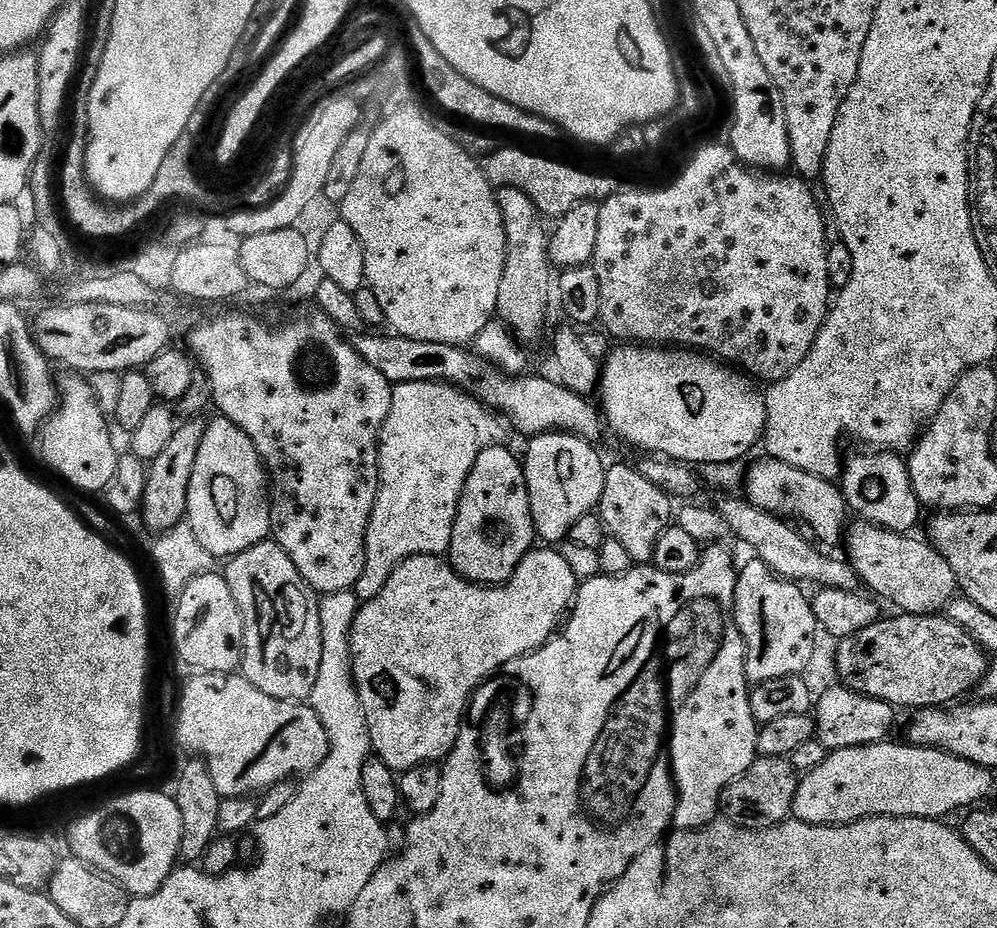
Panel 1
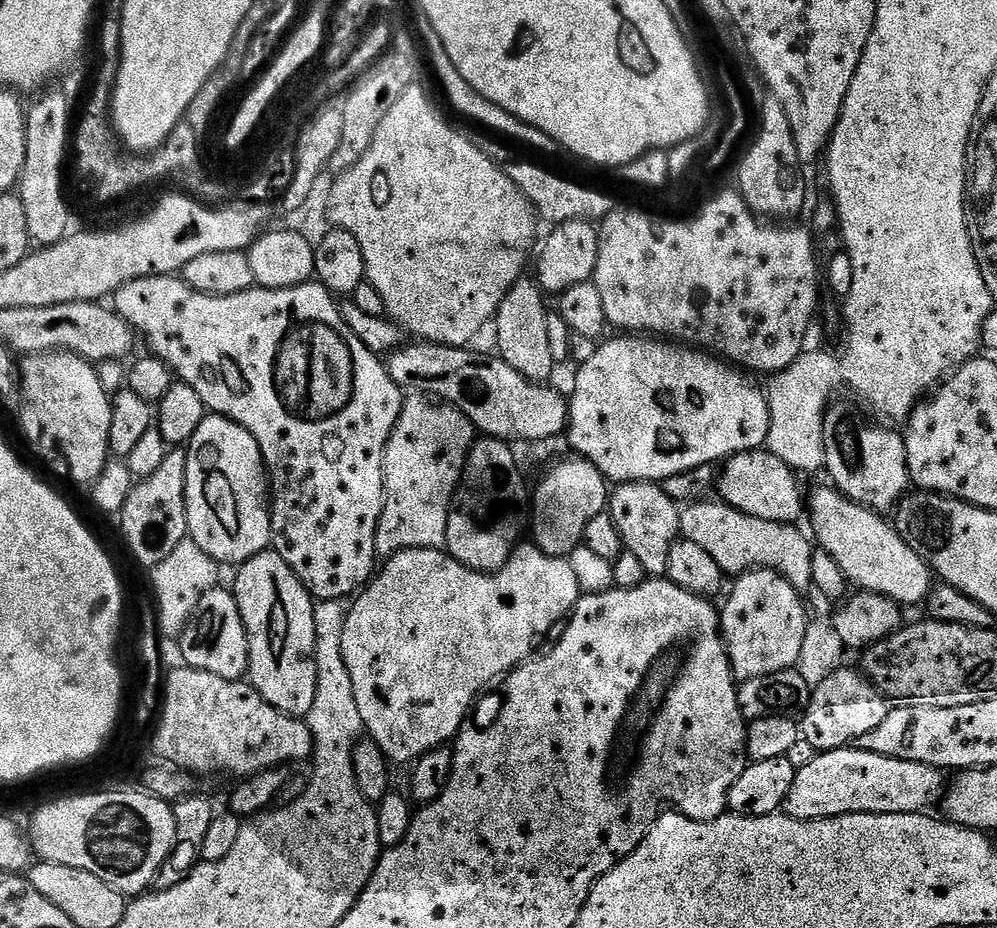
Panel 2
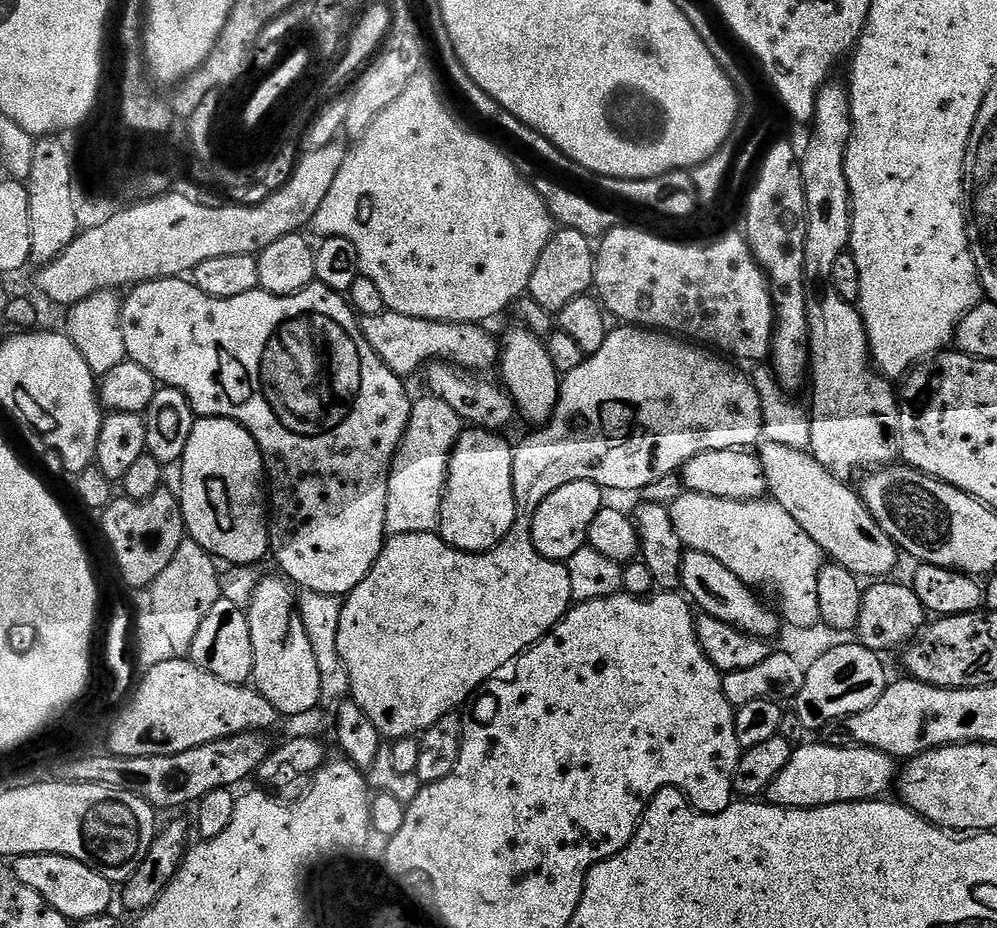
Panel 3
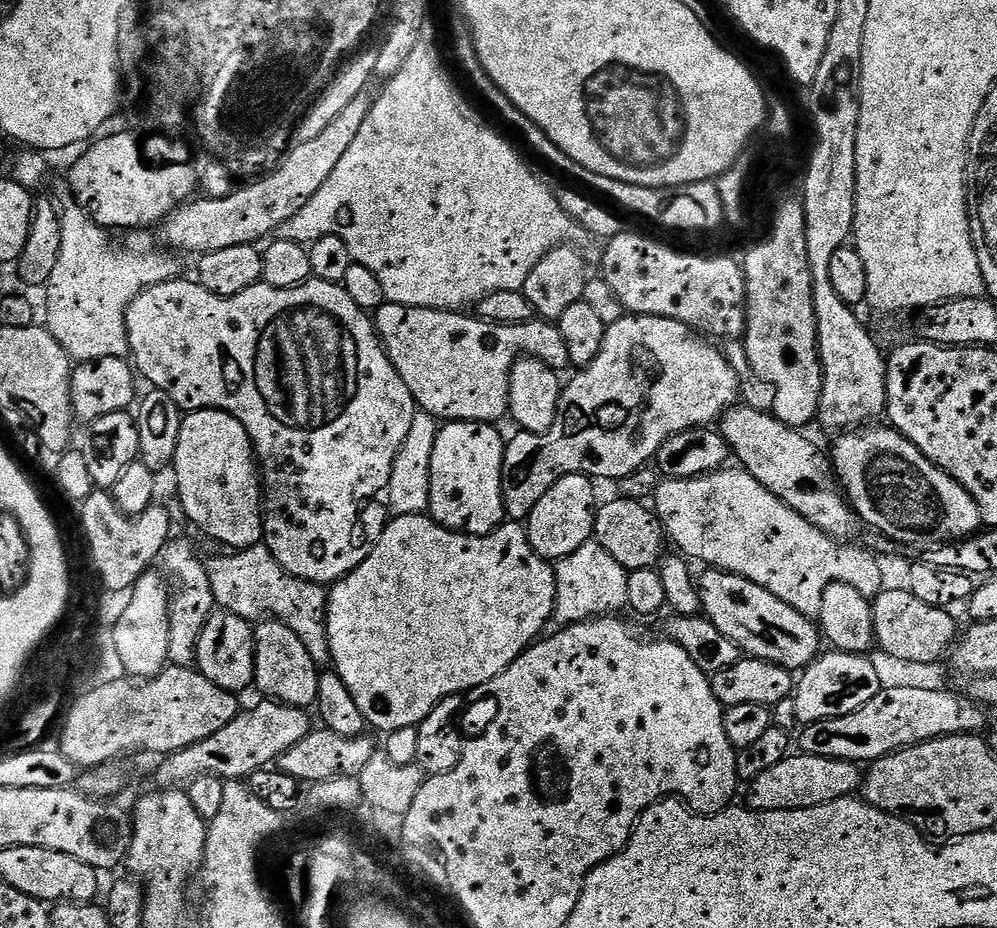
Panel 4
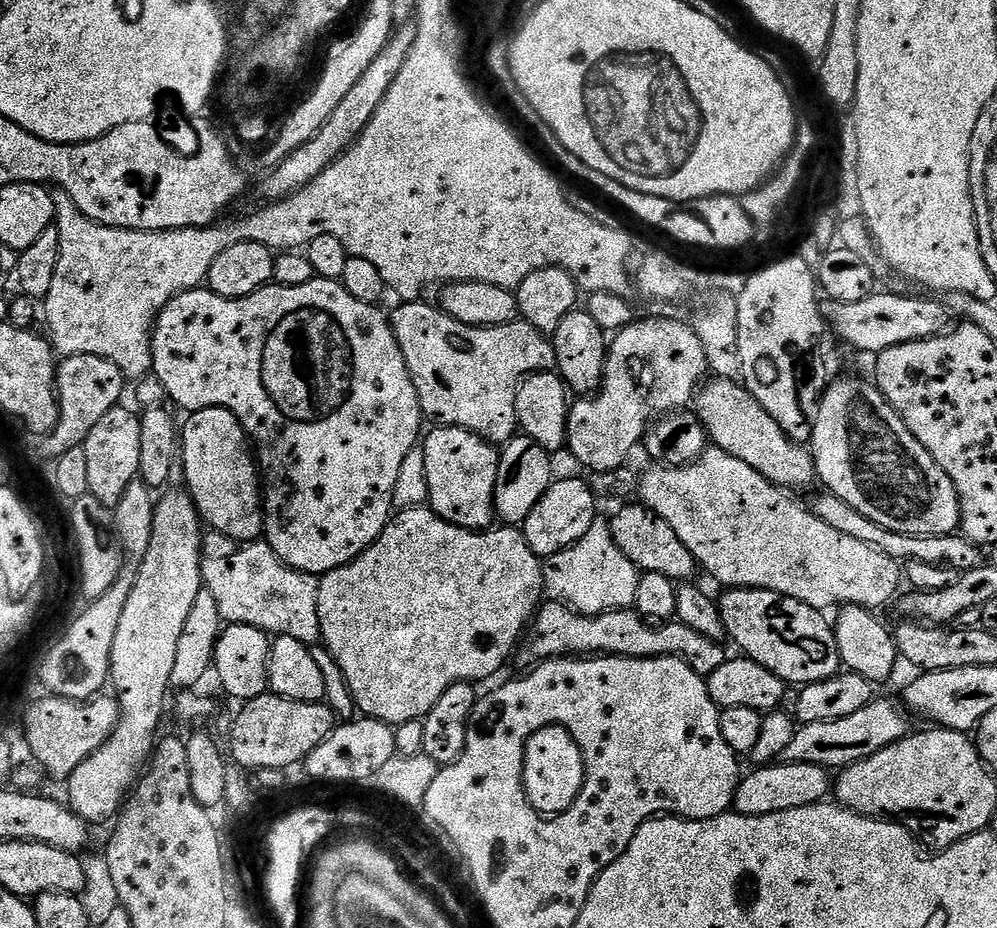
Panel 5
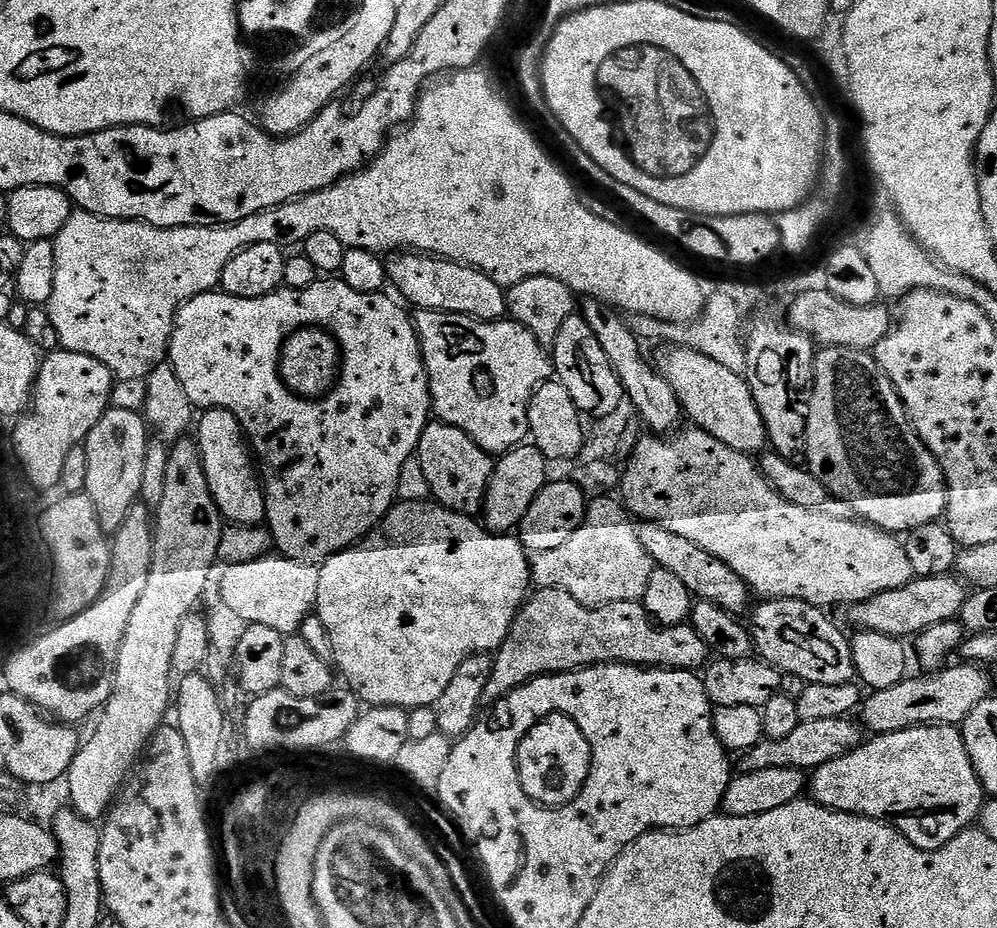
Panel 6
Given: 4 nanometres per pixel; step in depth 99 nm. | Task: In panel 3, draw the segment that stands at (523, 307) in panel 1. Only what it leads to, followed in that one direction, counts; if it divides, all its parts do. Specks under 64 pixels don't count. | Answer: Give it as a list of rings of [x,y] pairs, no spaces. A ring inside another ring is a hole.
[[[515,326],[502,336],[502,347],[498,361],[499,379],[502,381],[512,400],[516,403],[521,417],[525,416],[532,426],[544,426],[555,414],[559,402],[562,373],[554,366],[554,358],[550,358],[548,345],[541,337],[524,326]]]

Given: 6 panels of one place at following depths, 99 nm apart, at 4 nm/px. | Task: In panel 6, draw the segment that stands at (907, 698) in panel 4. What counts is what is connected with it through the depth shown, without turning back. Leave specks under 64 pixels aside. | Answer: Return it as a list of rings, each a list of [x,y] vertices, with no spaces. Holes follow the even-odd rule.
[[[822,718],[822,722],[802,722],[787,738],[777,740],[763,739],[755,744],[749,752],[743,753],[743,771],[778,770],[779,768],[798,768],[814,770],[826,762],[834,762],[834,758],[842,758],[842,754],[850,754],[860,747],[866,739],[866,732],[855,719]]]

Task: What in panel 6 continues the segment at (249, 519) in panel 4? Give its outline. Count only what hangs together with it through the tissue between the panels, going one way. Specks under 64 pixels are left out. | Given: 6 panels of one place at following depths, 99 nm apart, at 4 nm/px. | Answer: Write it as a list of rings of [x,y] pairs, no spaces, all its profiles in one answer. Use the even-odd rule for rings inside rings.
[[[209,408],[201,416],[204,417],[201,420],[199,417],[194,428],[194,439],[200,448],[210,494],[218,506],[221,517],[232,526],[263,525],[266,520],[264,485],[238,418],[221,408]]]

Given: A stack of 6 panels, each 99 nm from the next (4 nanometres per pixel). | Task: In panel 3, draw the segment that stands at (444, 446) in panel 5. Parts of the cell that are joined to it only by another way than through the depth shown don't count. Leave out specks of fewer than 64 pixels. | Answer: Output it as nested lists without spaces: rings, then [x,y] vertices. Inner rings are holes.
[[[479,426],[461,431],[448,463],[448,481],[444,487],[444,501],[440,511],[439,536],[463,552],[488,552],[506,538],[515,525],[514,484],[511,482],[513,445],[503,440],[503,435]]]

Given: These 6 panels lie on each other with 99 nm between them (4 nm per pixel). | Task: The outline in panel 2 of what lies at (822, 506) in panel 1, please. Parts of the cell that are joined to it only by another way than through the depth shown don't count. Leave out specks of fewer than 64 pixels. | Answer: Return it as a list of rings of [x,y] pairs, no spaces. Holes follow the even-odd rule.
[[[764,448],[735,452],[723,461],[722,467],[718,472],[718,496],[723,503],[758,519],[782,524],[795,525],[796,519],[805,515],[806,492],[800,489],[800,480],[796,477],[799,475],[774,453]]]

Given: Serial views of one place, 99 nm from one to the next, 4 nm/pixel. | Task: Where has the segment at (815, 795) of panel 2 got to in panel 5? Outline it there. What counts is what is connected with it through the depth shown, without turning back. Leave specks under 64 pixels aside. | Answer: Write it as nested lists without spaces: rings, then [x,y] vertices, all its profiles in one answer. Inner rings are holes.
[[[773,762],[767,766],[756,766],[753,772],[743,777],[740,785],[736,787],[736,799],[734,801],[735,811],[742,816],[765,816],[782,810],[794,810],[802,806],[819,804],[825,799],[824,796],[830,792],[830,772],[820,764],[789,764],[787,762]]]

